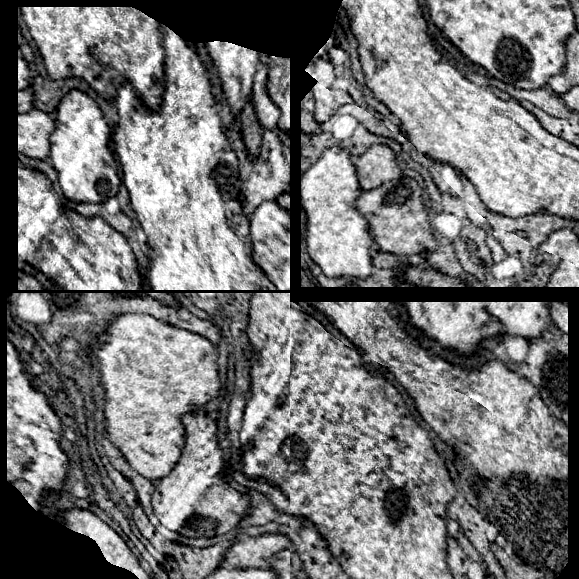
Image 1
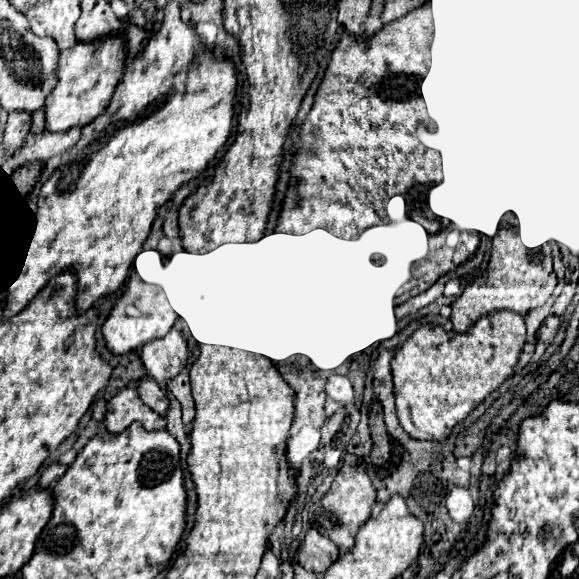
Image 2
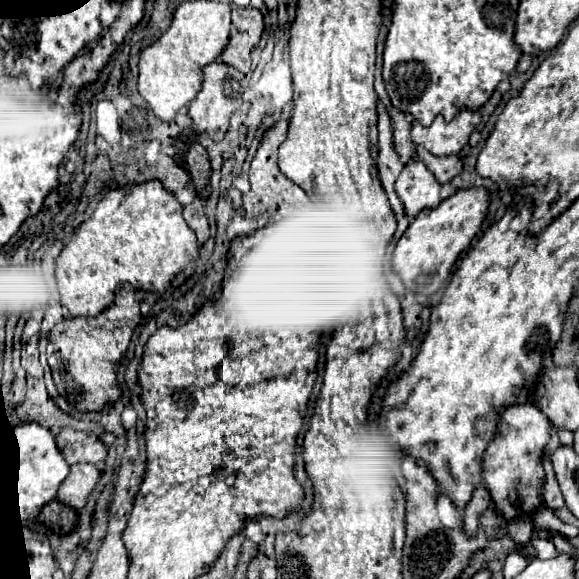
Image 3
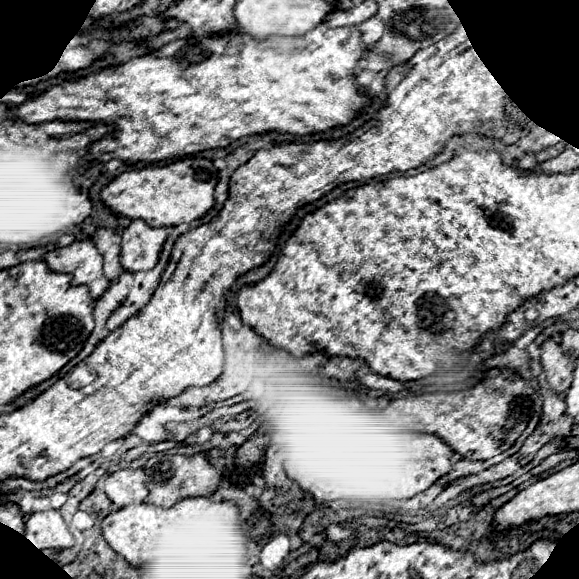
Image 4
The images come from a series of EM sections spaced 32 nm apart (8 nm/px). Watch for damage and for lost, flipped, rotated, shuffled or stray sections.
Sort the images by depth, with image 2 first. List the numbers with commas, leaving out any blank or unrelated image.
2, 1, 4, 3

